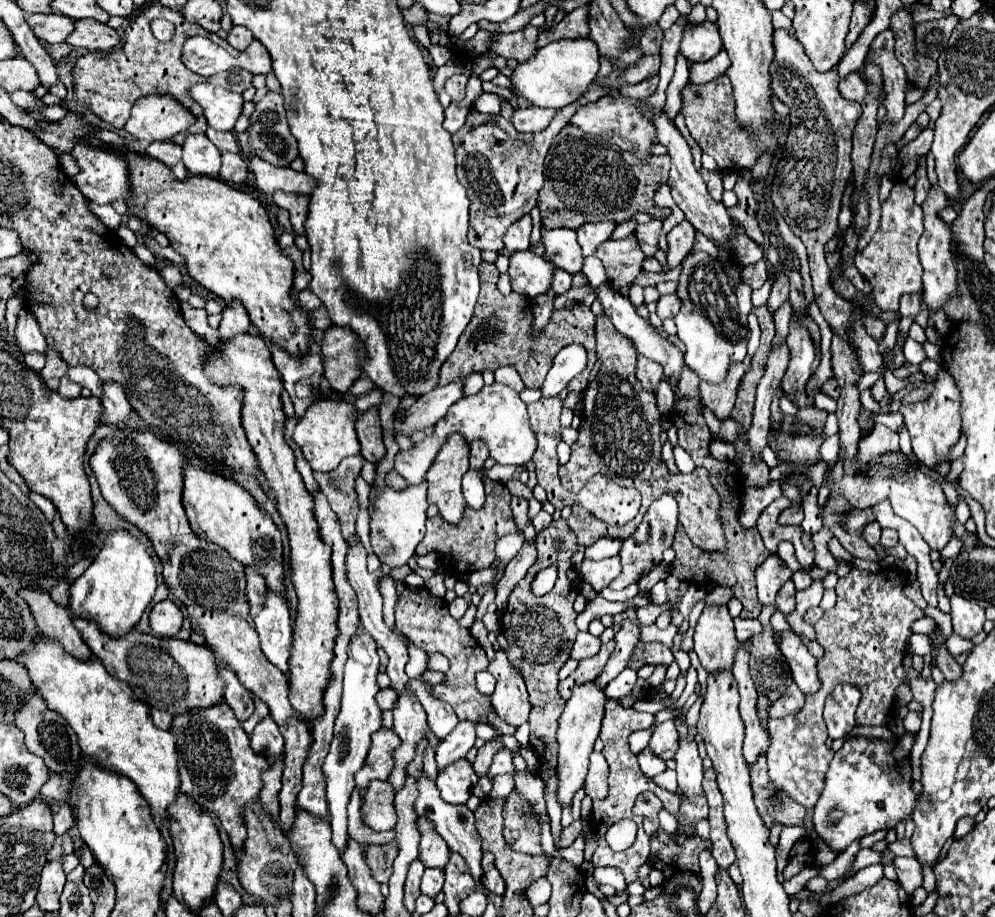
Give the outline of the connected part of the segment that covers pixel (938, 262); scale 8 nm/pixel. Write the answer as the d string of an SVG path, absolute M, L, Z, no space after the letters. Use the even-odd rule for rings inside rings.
M932 185L928 191L926 201L922 203L922 211L924 211L924 233L918 241L918 253L920 253L920 263L924 267L924 303L928 305L928 309L942 309L942 305L956 293L956 265L954 265L954 255L952 255L952 231L950 227L938 219L938 213L946 207L946 195L938 189L938 185Z

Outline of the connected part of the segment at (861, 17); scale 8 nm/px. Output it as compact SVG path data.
M854 3L854 13L852 13L852 23L850 23L850 31L846 35L846 49L852 47L852 43L860 37L862 29L868 25L868 17L872 15L872 7L868 7L866 3Z

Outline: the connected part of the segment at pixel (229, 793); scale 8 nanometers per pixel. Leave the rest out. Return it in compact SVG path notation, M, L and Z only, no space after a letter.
M220 701L216 707L176 715L172 719L170 733L176 737L180 791L190 795L206 811L216 813L234 849L238 851L246 837L242 809L244 803L258 801L262 773L268 769L268 761L252 751L248 735L224 701Z

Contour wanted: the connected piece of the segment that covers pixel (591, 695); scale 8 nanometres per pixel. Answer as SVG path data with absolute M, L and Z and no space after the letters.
M592 681L576 687L572 697L566 701L564 713L560 715L558 731L556 731L556 741L558 741L558 789L556 797L560 807L572 805L572 797L578 789L584 787L584 777L588 771L588 757L594 751L594 741L598 739L600 727L602 727L602 717L604 717L604 703L606 695L600 687L596 687Z

